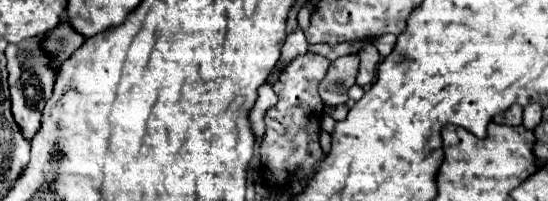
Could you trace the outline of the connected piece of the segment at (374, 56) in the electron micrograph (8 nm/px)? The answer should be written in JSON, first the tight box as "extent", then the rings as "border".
{"extent":[356,43,380,87],"border":[[[364,43],[364,47],[358,53],[358,57],[360,57],[360,71],[358,71],[356,83],[364,87],[364,85],[372,83],[372,79],[376,75],[376,67],[380,63],[380,53],[374,47],[374,43]]]}

